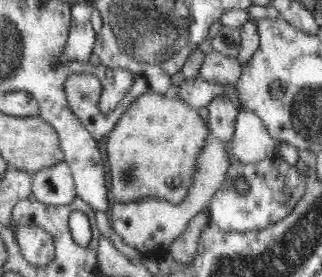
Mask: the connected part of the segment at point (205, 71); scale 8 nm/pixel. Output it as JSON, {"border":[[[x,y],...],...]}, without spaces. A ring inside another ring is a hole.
{"border":[[[213,50],[203,57],[198,76],[213,84],[236,85],[242,71],[243,68],[238,59],[224,56]]]}

